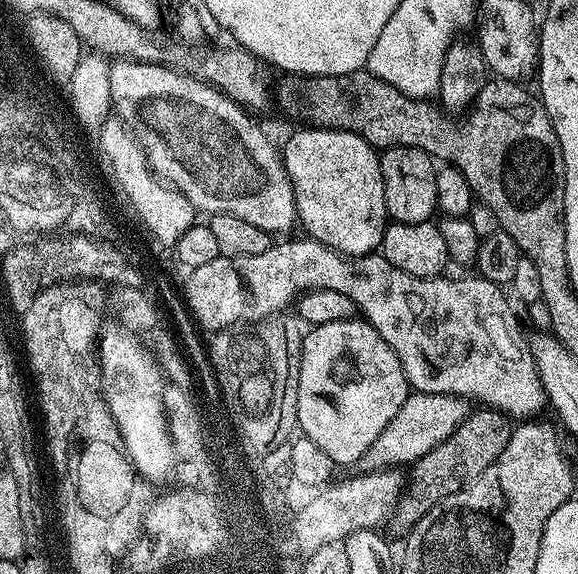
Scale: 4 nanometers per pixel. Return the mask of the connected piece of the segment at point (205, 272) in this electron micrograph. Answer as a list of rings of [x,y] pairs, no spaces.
[[[301,236],[302,238],[294,238],[291,242],[275,241],[264,252],[259,252],[256,256],[232,256],[231,258],[218,257],[209,264],[200,264],[196,268],[196,272],[190,276],[188,286],[190,288],[190,301],[193,302],[194,310],[197,310],[198,317],[202,318],[208,326],[223,326],[228,322],[237,321],[238,317],[245,318],[250,322],[258,322],[262,318],[270,318],[273,314],[281,314],[287,309],[286,305],[293,303],[295,299],[306,293],[307,290],[335,290],[336,292],[344,292],[344,296],[348,296],[354,301],[357,311],[365,321],[376,328],[376,332],[380,332],[380,336],[384,340],[384,344],[388,344],[388,348],[392,348],[392,352],[396,352],[396,360],[400,360],[400,368],[404,368],[406,378],[410,381],[411,387],[420,394],[454,394],[457,398],[465,398],[473,400],[475,398],[478,404],[491,410],[499,410],[511,420],[530,420],[538,414],[547,405],[546,390],[542,386],[542,381],[538,375],[538,369],[534,367],[534,357],[530,351],[527,339],[522,338],[522,330],[514,323],[514,318],[510,315],[510,306],[506,303],[507,291],[503,287],[498,286],[495,282],[490,282],[487,278],[481,276],[473,276],[474,278],[450,278],[439,276],[437,278],[421,278],[420,276],[408,276],[408,272],[400,272],[400,268],[396,268],[396,264],[388,264],[388,260],[380,252],[372,254],[364,254],[361,256],[343,256],[336,253],[332,248],[328,248],[324,244],[314,241],[309,236]]]

